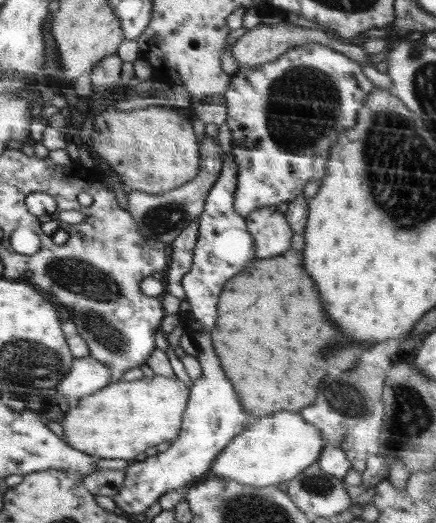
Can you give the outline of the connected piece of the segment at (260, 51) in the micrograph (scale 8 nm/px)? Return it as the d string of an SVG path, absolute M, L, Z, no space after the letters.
M281 22L278 25L265 25L264 23L261 23L257 27L244 33L244 35L239 37L232 46L232 56L234 56L236 64L238 65L236 73L238 73L241 68L256 68L257 66L262 66L263 64L275 61L278 57L282 57L287 50L295 49L306 43L318 43L319 45L332 48L332 50L337 50L343 55L347 55L348 58L353 58L358 62L372 64L368 61L369 53L364 50L362 44L345 44L340 38L337 38L327 30L322 31L306 28L288 22Z

